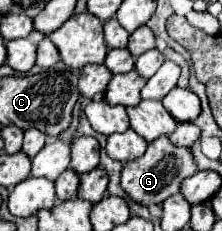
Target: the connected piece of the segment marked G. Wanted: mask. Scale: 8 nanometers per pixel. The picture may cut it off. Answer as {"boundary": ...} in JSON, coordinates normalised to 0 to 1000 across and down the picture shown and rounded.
{"boundary":[[[725,589],[662,623],[662,658],[590,701],[554,710],[545,745],[545,814],[626,883],[725,883],[761,848],[806,831],[806,805],[833,771],[869,762],[887,745],[887,719],[869,701],[869,667],[851,641],[806,641],[761,615],[752,589]]]}

